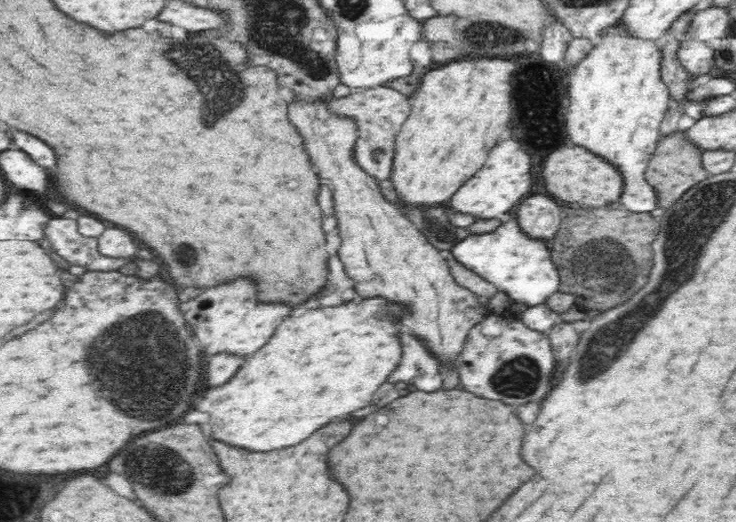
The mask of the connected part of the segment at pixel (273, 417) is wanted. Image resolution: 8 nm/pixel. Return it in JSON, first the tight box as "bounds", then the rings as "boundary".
{"bounds":[196,296,412,450],"boundary":[[[374,296],[362,298],[358,302],[348,300],[332,308],[310,308],[300,316],[288,316],[276,328],[274,336],[260,350],[249,355],[252,358],[242,364],[242,368],[235,372],[234,378],[228,384],[212,388],[196,404],[198,410],[209,414],[211,438],[230,440],[230,444],[250,450],[284,448],[304,440],[332,418],[368,406],[372,402],[372,392],[386,382],[386,378],[396,370],[402,358],[398,324],[408,314],[412,314],[408,305]]]}

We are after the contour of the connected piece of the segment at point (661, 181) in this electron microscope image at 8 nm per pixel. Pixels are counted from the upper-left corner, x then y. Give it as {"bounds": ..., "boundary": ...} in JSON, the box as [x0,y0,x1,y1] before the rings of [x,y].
{"bounds":[644,131,708,208],"boundary":[[[686,131],[660,136],[644,169],[645,179],[658,192],[659,207],[668,208],[686,189],[706,180],[708,172],[702,166],[702,153],[701,148],[686,135]]]}

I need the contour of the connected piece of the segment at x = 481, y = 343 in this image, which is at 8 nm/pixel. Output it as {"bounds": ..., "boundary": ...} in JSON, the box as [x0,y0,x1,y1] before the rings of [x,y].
{"bounds":[456,312,558,404],"boundary":[[[489,312],[477,323],[468,329],[462,350],[457,354],[456,365],[460,384],[464,384],[468,392],[474,392],[490,400],[500,400],[506,404],[526,404],[526,402],[544,398],[552,388],[550,376],[558,363],[547,332],[530,328],[523,324],[520,317],[509,313],[498,315]]]}

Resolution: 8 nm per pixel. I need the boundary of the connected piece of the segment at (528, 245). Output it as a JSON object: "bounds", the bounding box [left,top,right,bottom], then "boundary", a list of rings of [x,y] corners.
{"bounds":[446,219,560,306],"boundary":[[[517,219],[501,223],[487,233],[470,233],[450,248],[446,256],[450,255],[460,266],[487,280],[498,291],[505,292],[511,302],[534,306],[546,303],[547,298],[560,290],[559,272],[554,268],[548,243],[524,233]]]}

